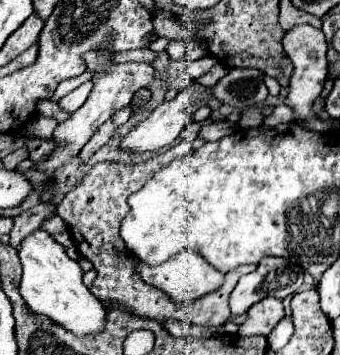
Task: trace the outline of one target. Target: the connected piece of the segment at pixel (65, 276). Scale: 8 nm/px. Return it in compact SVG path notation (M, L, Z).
M38 228L26 240L22 240L20 248L20 262L22 262L22 282L20 294L30 306L32 312L44 314L52 318L56 324L64 326L66 330L74 332L76 336L84 334L98 334L104 328L106 308L102 302L84 286L82 274L84 270L80 264L66 256L66 248L54 240L46 230Z

